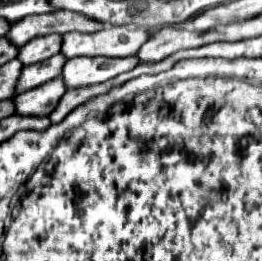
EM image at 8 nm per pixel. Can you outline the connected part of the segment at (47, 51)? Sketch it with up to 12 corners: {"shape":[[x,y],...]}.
{"shape":[[36,37],[18,51],[22,65],[58,53],[62,37]]}

